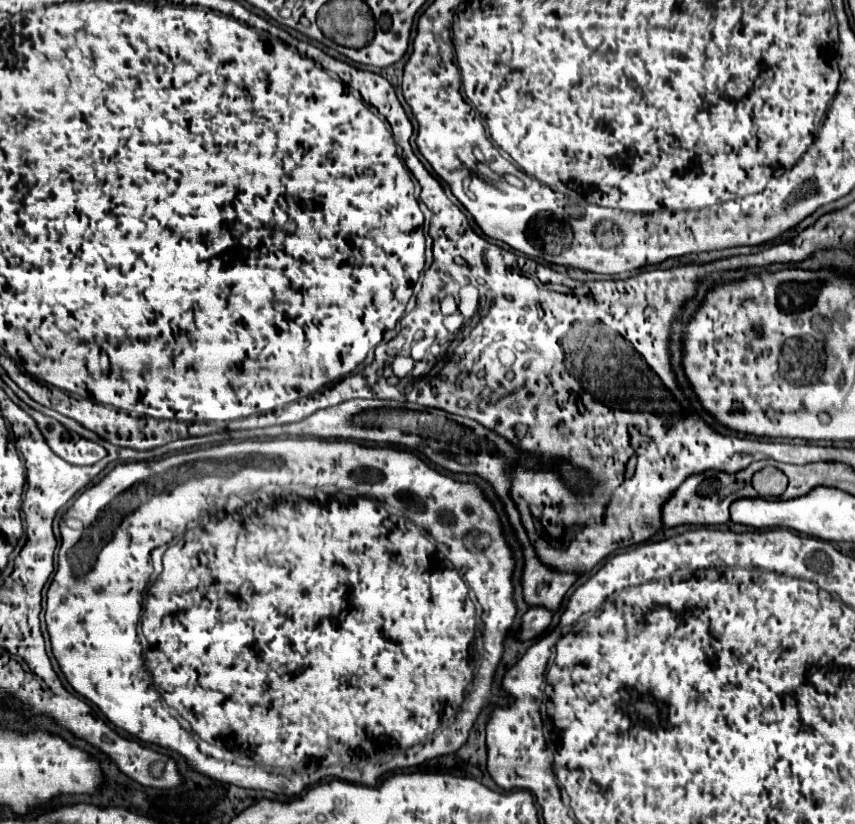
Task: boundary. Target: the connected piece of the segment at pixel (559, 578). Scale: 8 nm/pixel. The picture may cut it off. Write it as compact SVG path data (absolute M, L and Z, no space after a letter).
M534 548L522 550L522 598L532 608L536 604L546 606L550 612L556 612L568 588L578 580L574 574L562 574L546 568L536 558Z

